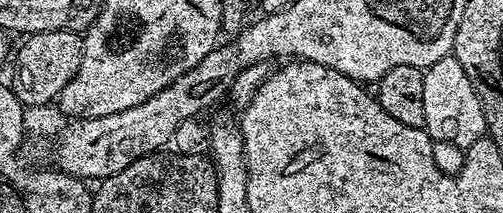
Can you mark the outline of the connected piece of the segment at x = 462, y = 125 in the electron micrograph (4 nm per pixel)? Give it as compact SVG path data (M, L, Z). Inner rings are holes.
M449 56L426 67L422 80L422 101L426 108L423 129L437 143L453 142L456 146L467 148L485 137L480 97L474 92L474 84L470 84L470 76L466 76L466 68L462 68L456 58Z

